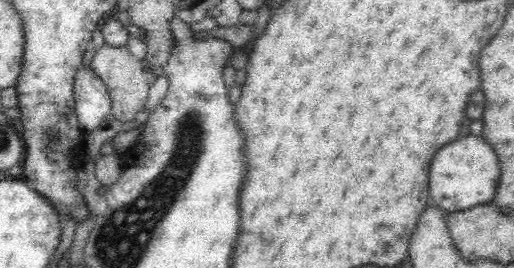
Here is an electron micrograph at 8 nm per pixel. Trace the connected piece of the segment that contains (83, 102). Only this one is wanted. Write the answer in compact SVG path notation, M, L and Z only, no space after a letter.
M81 65L74 82L76 117L86 131L95 130L112 114L112 100L107 86L93 69Z

